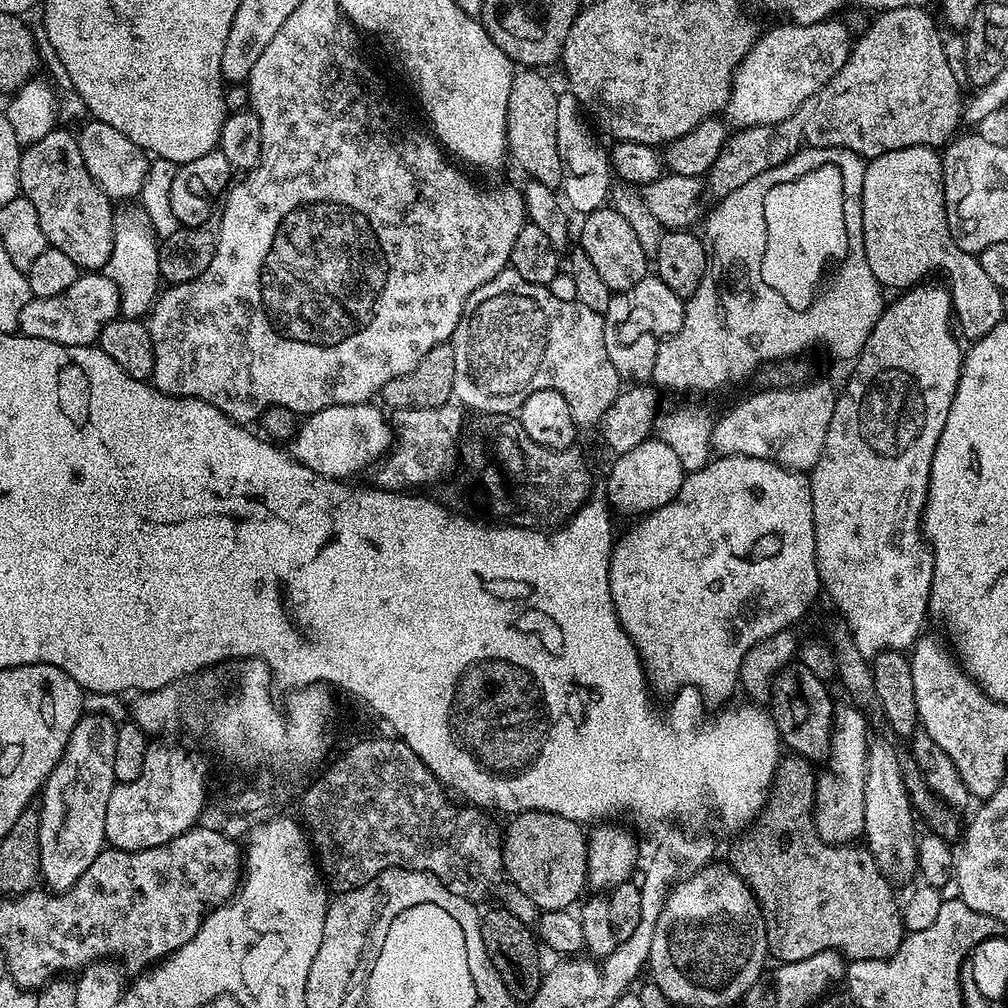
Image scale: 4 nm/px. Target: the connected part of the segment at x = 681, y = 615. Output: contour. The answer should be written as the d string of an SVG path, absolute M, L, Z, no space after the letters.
M717 455L715 458L709 459L707 464L698 469L697 472L687 473L684 477L684 481L681 484L681 488L678 490L675 498L666 502L664 506L658 509L654 509L647 515L641 515L637 519L636 525L625 534L624 537L617 539L612 546L612 555L607 559L607 576L608 586L610 592L610 598L612 599L612 605L618 618L620 619L620 625L626 630L626 634L630 638L630 642L634 642L634 646L638 650L640 659L644 666L644 675L648 677L648 683L657 693L668 692L667 694L674 694L679 690L686 688L697 688L700 691L701 696L709 705L716 704L715 706L725 705L732 696L732 691L737 691L738 679L741 666L741 660L746 656L748 651L756 645L759 640L765 640L770 638L774 634L791 629L792 624L796 624L804 615L808 612L808 607L816 600L816 595L821 595L822 585L820 583L820 572L816 566L816 548L813 542L813 522L812 522L812 490L810 487L810 480L805 473L794 472L791 468L784 468L774 460L763 460L762 458L750 458L749 456L722 456Z

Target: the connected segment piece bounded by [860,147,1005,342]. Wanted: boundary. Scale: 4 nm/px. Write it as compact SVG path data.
M904 147L902 150L888 151L886 154L871 157L865 165L863 174L863 188L862 188L862 224L863 224L863 250L866 254L867 265L870 266L871 273L874 274L875 280L878 281L881 287L900 288L896 290L908 290L915 287L920 281L923 281L932 270L942 270L950 276L948 282L948 289L951 296L952 312L955 323L957 324L959 333L961 332L967 337L967 341L980 340L994 328L1000 324L1000 321L1005 317L1005 312L1002 310L1002 296L1003 291L998 288L990 277L987 276L982 269L982 264L979 257L975 253L962 250L950 236L949 224L946 222L945 206L944 206L944 183L941 178L942 158L941 155L932 148L928 147Z

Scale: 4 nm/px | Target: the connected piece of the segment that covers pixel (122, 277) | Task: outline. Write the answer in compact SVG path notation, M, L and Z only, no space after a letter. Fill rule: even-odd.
M126 204L119 207L113 213L113 220L114 248L102 272L118 286L121 315L125 319L143 319L151 311L162 286L156 235L141 205Z

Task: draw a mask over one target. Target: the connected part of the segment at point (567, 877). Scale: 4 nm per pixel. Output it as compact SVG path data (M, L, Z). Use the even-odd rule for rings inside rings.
M542 810L518 812L509 820L512 821L502 832L500 846L507 883L526 894L540 912L571 909L585 895L584 888L588 884L585 829L575 820L562 818L562 814Z

